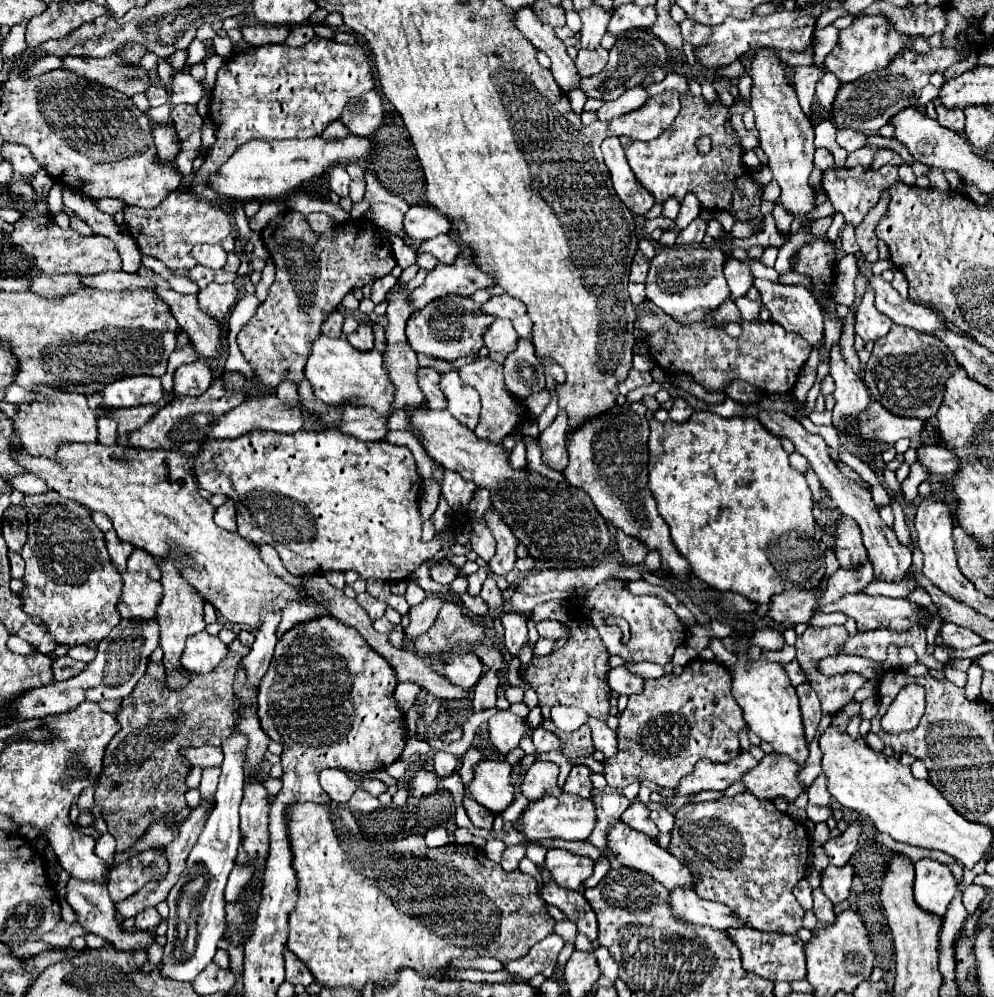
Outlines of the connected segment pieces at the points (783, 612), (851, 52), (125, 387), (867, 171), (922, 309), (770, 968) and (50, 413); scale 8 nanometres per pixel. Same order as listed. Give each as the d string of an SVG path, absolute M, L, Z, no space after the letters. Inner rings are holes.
M818 587L812 590L798 588L771 597L769 617L777 623L807 623L813 615L813 609L818 605Z
M869 15L865 17L857 17L855 23L847 29L841 29L839 33L839 43L837 47L825 57L825 67L841 81L841 83L851 83L855 79L859 79L865 73L873 73L883 69L883 65L887 67L887 63L903 49L903 47L911 47L915 51L923 51L927 53L931 47L927 43L927 37L917 37L915 43L903 43L903 35L897 33L891 25L887 31L887 19L879 17L879 19L871 19Z
M123 377L105 387L103 409L129 409L135 405L157 403L163 397L159 377Z
M853 167L853 169L827 169L823 173L823 189L829 197L829 201L833 203L835 211L843 213L845 215L845 221L853 227L857 227L863 217L867 215L867 211L871 207L875 207L879 203L879 197L883 191L887 191L895 181L899 181L899 173L897 173L897 167L879 167L879 169L873 169L873 167Z
M879 275L869 281L875 289L875 307L885 313L893 323L911 327L919 333L937 333L947 329L943 317L927 305L913 303L909 299L901 299L901 295L891 287L891 283L883 281Z
M753 927L743 929L727 929L727 935L735 941L741 953L743 967L759 977L769 981L795 981L805 979L805 961L803 961L803 941L797 935L781 935L781 933L765 933Z
M35 385L31 391L35 391L39 399L19 405L19 413L13 417L13 427L21 437L25 453L31 457L55 457L59 445L97 441L97 417L91 413L85 395L57 391L47 385Z

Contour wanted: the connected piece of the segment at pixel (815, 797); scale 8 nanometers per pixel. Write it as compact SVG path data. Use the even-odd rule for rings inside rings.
M823 773L807 789L807 795L809 795L811 805L829 805L831 803L831 795L827 793L827 777L823 777Z

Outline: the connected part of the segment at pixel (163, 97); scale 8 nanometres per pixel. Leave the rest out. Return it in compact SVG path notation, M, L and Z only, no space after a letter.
M151 85L151 87L145 91L145 95L147 95L151 107L163 105L163 103L167 101L167 89L165 89L165 87L155 87L155 85Z

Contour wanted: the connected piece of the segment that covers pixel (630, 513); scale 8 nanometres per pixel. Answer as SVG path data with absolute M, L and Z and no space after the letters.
M641 401L615 405L605 415L585 423L575 429L575 433L567 433L567 449L569 449L569 465L565 467L565 479L583 489L595 503L597 511L617 529L627 535L635 535L647 543L649 549L661 551L661 569L665 575L685 579L689 573L689 563L677 553L671 543L669 525L657 511L657 501L647 487L647 439L649 439L649 423L645 417L647 409Z

